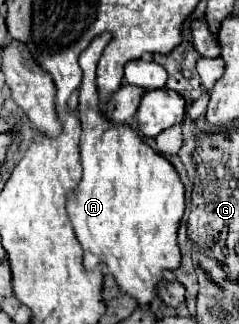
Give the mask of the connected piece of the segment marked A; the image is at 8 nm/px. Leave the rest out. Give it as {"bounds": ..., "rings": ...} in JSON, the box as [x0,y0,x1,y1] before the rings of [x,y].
{"bounds":[67,35,185,305],"rings":[[[99,35],[91,41],[91,45],[81,53],[79,65],[83,69],[83,83],[79,89],[79,119],[81,119],[81,181],[77,183],[75,191],[67,195],[67,211],[75,229],[75,235],[85,251],[83,265],[87,271],[103,267],[109,273],[119,291],[137,299],[137,303],[151,305],[159,293],[159,285],[179,267],[181,253],[177,245],[177,229],[185,209],[185,189],[175,171],[175,167],[155,153],[143,139],[129,127],[129,125],[111,125],[99,113],[99,99],[97,99],[97,85],[95,85],[95,67],[97,61],[109,43],[111,35]]]}

